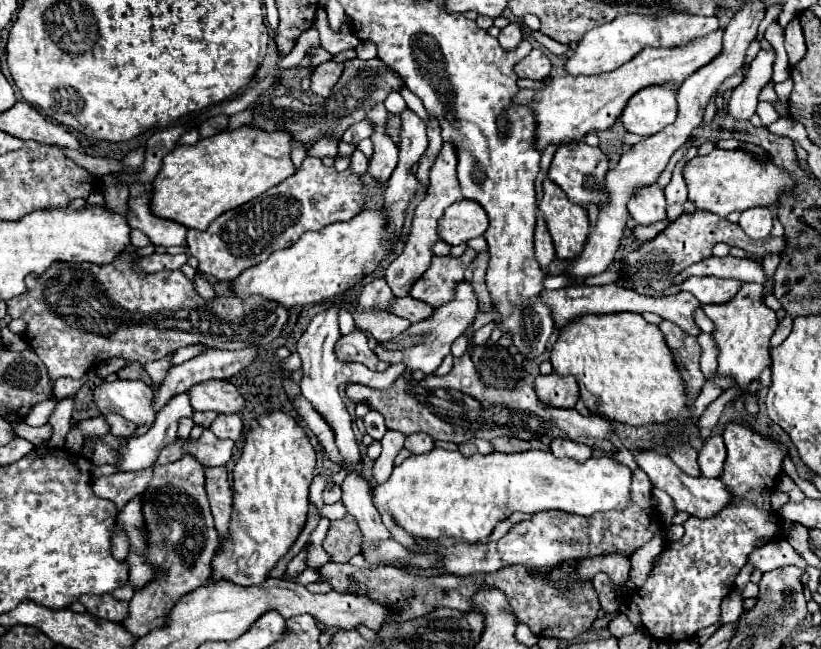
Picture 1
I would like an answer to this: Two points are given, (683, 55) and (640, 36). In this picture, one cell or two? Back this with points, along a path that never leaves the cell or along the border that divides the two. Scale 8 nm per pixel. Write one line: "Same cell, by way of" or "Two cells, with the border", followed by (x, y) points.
Two cells, with the border (571, 75), (587, 76), (608, 73), (617, 67), (621, 67), (627, 61), (631, 61), (645, 47), (684, 45), (697, 37), (704, 37), (720, 27)

